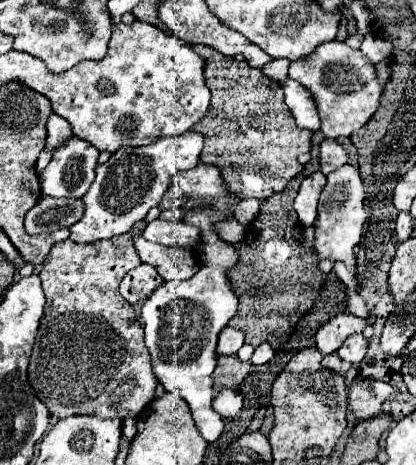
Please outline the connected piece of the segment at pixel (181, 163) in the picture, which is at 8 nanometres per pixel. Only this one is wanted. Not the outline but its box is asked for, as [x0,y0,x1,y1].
[70,130,204,244]

